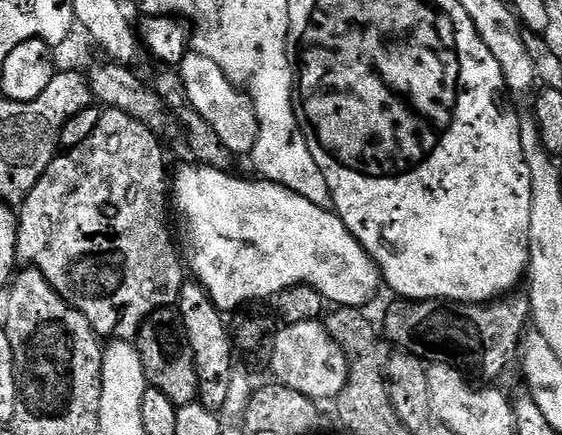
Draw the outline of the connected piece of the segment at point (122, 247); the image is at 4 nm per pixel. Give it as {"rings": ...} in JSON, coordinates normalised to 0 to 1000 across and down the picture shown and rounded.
{"rings":[[[187,251],[174,276],[174,294],[160,303],[146,331],[139,331],[128,345],[114,345],[101,352],[93,372],[82,386],[82,395],[60,423],[60,432],[46,451],[46,460],[32,478],[36,513],[32,515],[32,589],[37,605],[71,621],[75,634],[82,634],[85,651],[139,717],[153,726],[153,736],[164,747],[164,761],[180,779],[205,782],[210,786],[235,786],[249,747],[278,713],[297,713],[311,706],[320,692],[320,667],[331,646],[331,621],[324,609],[324,584],[313,577],[306,559],[306,538],[299,531],[299,474],[302,483],[302,391],[292,384],[292,345],[286,320],[260,285],[238,276],[238,267],[224,267],[224,257]]]}

